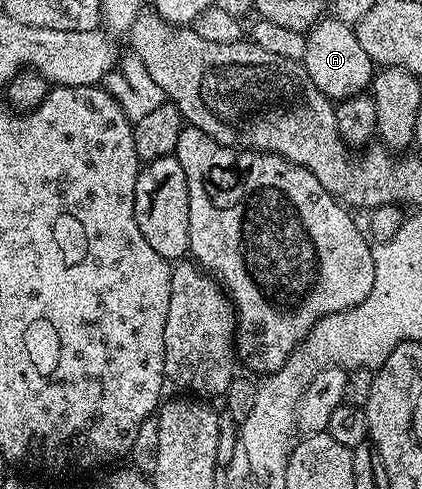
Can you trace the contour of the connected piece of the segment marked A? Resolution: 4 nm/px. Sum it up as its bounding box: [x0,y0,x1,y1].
[301,18,376,102]

